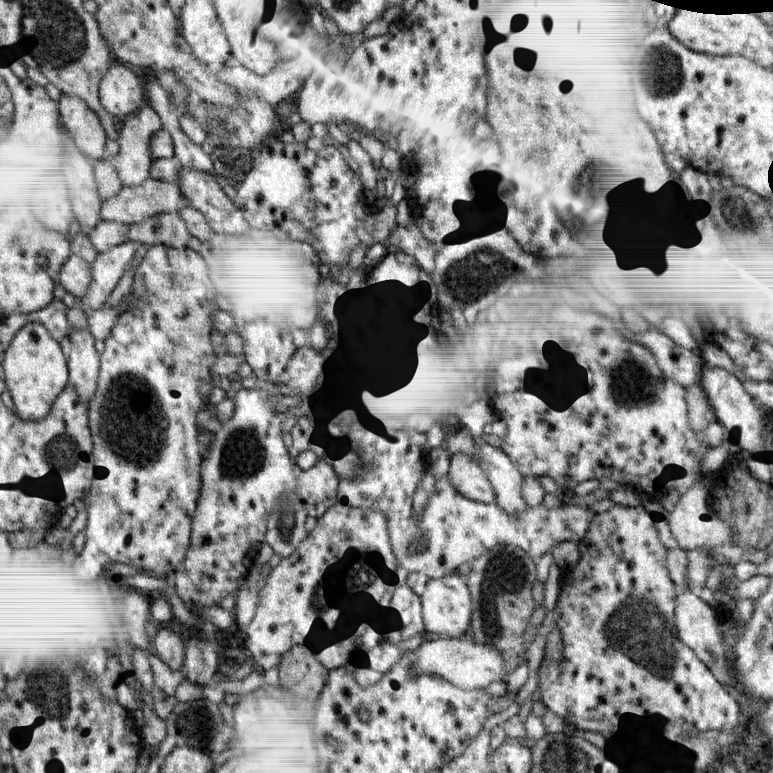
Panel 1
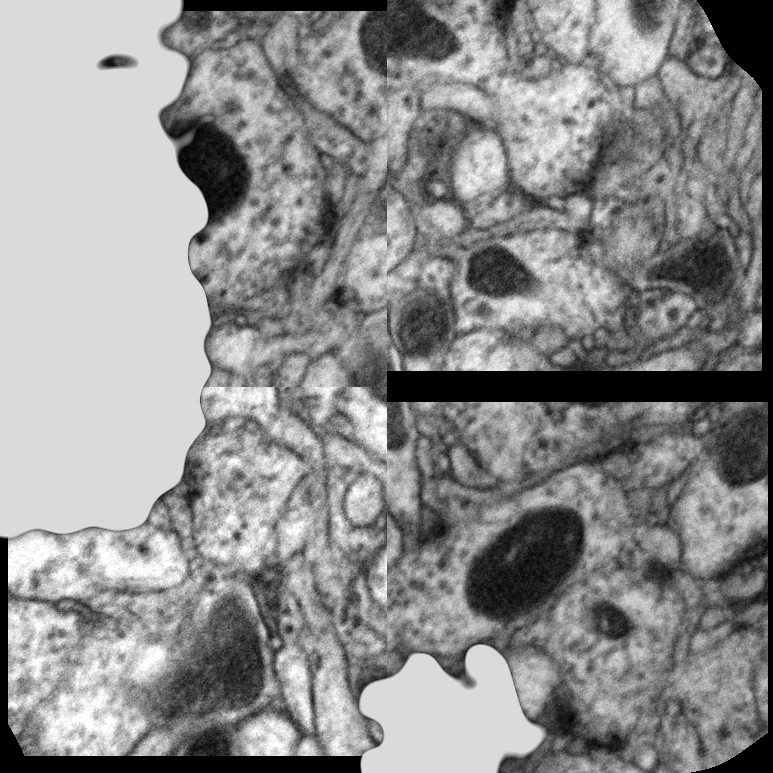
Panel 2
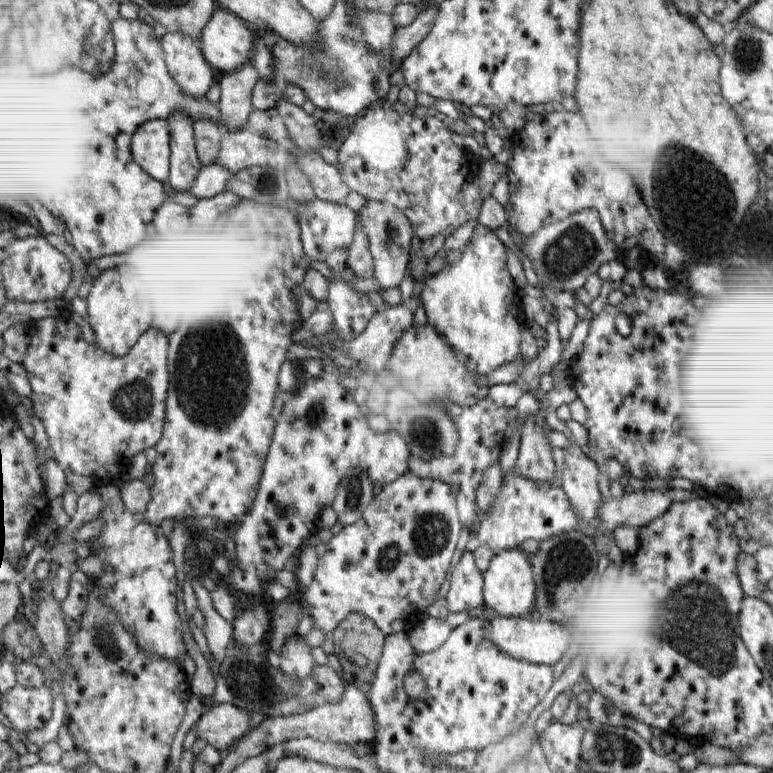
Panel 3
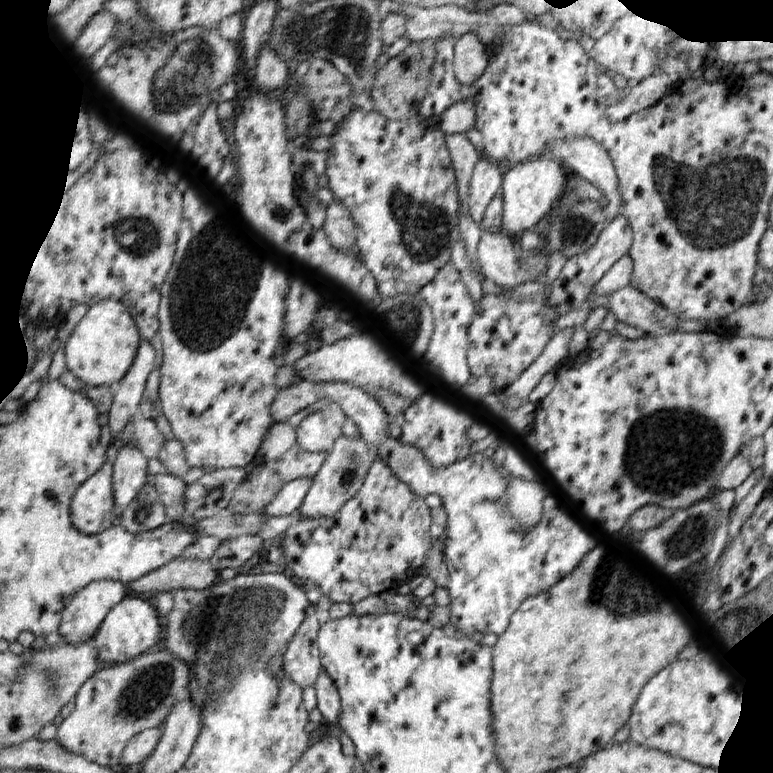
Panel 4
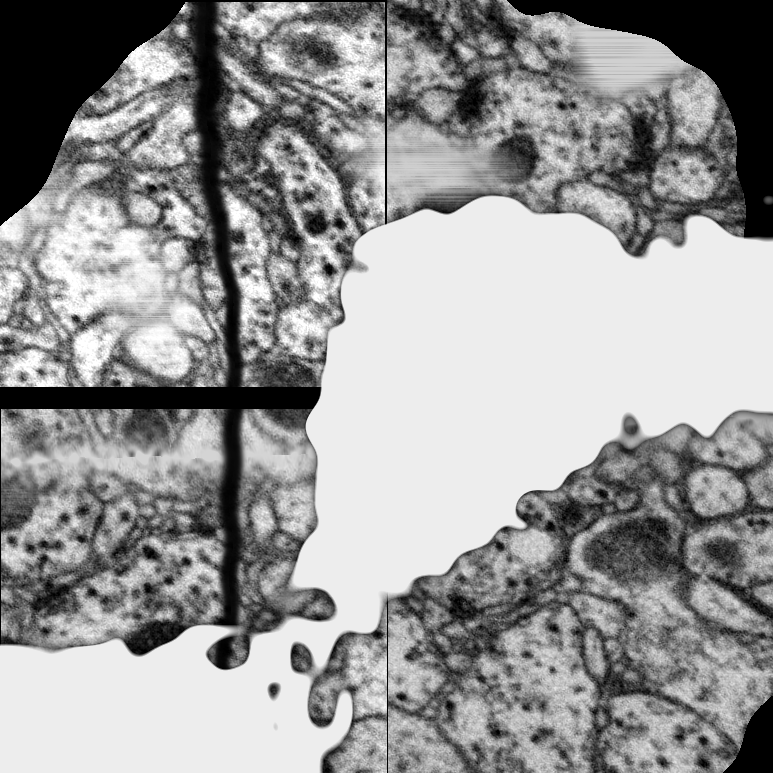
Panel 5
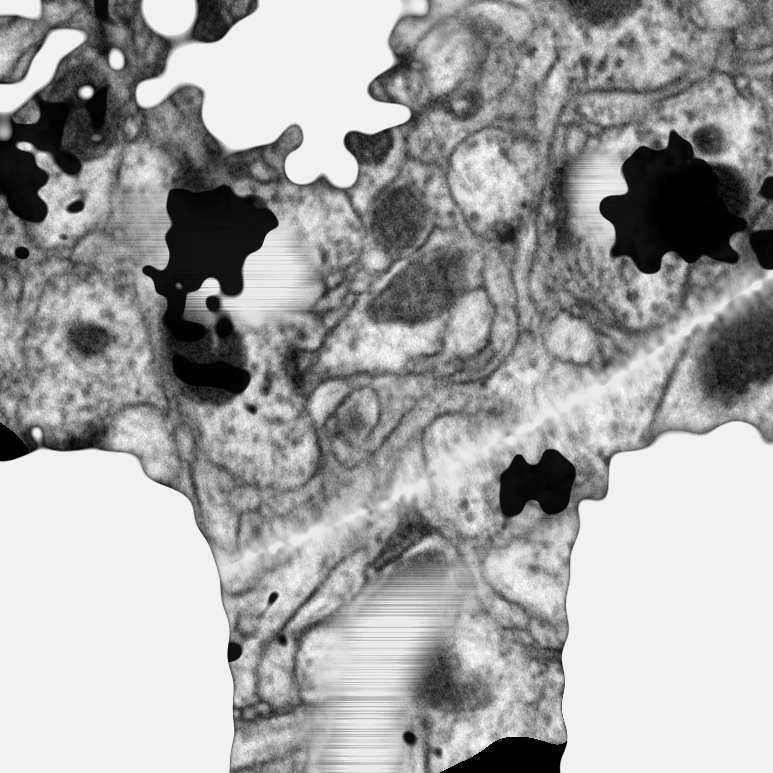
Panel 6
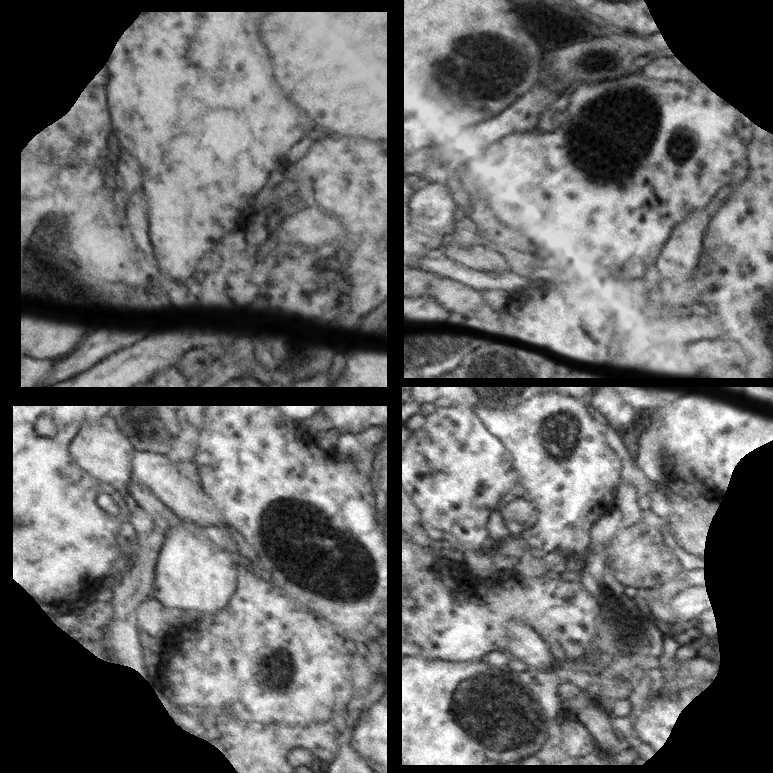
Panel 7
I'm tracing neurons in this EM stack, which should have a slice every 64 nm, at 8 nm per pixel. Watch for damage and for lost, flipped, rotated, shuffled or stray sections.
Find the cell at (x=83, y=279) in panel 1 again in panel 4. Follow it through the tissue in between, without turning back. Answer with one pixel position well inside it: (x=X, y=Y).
(x=141, y=430)

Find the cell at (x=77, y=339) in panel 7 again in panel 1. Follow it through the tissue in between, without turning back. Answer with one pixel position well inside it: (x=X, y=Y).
(x=120, y=94)

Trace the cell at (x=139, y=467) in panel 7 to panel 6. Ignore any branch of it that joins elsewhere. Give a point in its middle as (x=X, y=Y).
(x=219, y=521)

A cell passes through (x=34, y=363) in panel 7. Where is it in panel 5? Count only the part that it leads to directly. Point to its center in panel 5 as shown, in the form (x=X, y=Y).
(x=732, y=445)

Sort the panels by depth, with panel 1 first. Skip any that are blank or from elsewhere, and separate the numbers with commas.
1, 3, 5, 4, 2, 6, 7

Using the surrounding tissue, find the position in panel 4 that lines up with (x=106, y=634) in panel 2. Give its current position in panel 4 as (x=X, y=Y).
(x=307, y=724)

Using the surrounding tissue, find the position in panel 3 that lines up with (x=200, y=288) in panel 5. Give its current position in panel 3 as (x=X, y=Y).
(x=442, y=595)

